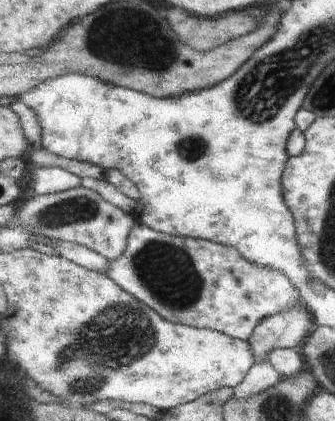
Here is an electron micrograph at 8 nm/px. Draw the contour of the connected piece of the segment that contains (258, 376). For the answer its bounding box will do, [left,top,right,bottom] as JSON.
[237,362,282,400]

